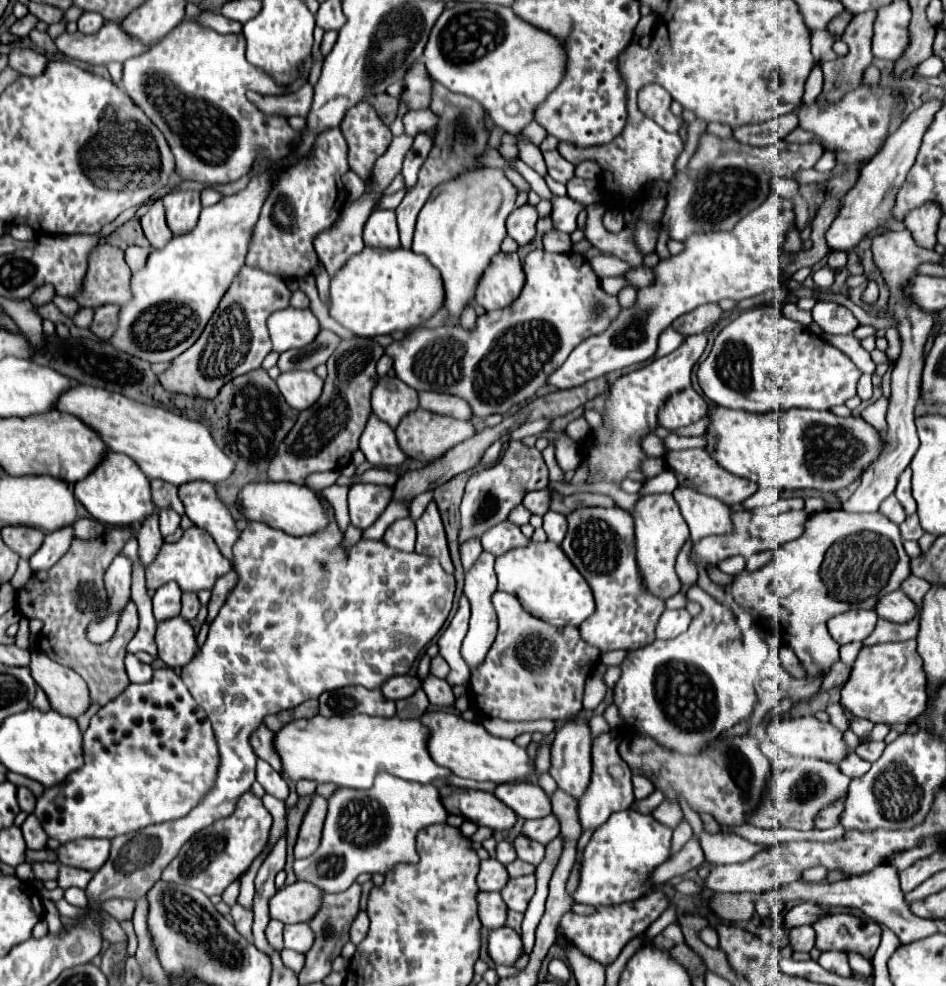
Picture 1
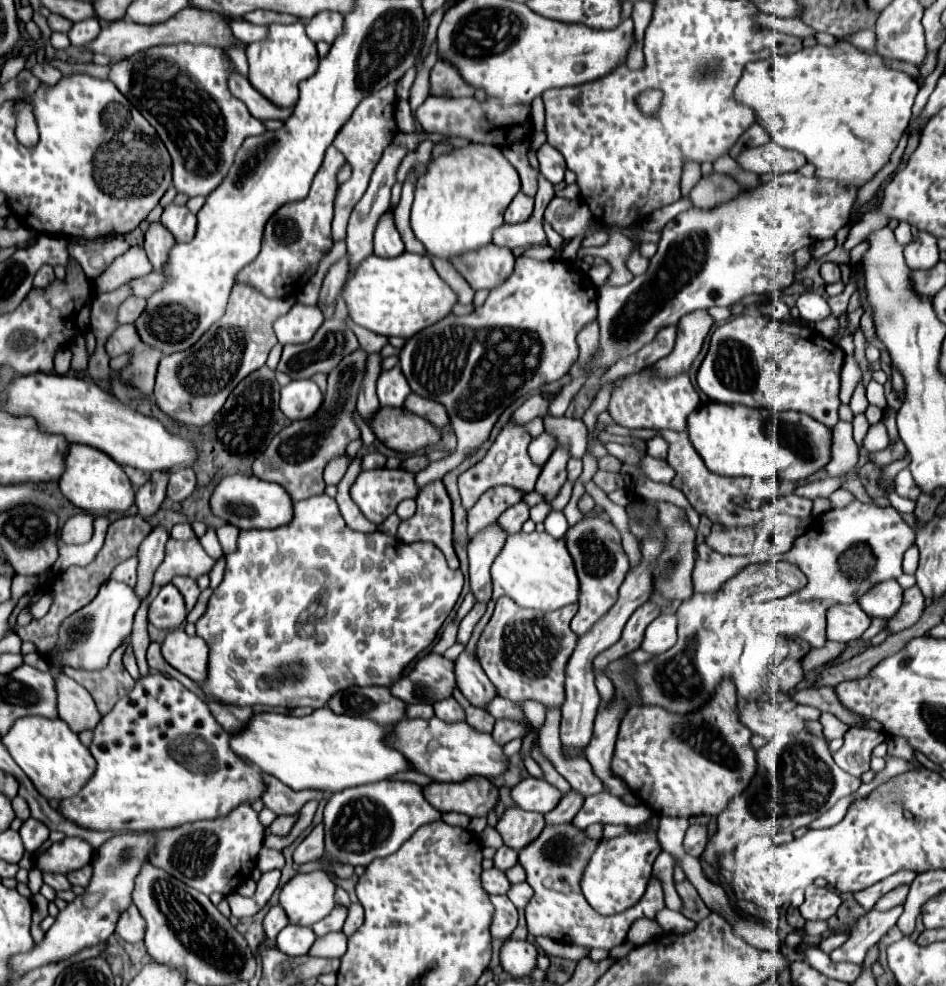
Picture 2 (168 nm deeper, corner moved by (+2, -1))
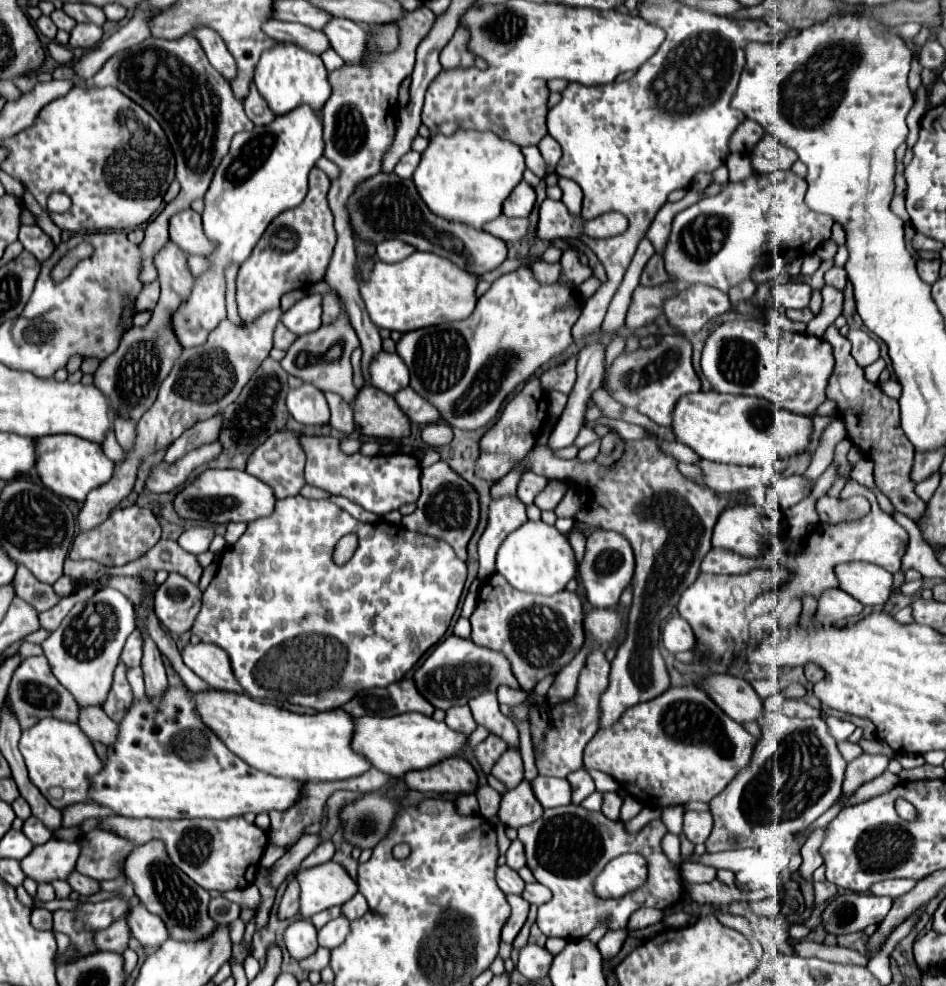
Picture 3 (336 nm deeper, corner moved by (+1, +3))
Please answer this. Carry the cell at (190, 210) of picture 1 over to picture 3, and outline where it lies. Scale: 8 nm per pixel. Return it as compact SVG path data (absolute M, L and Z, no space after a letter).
M182 210L172 216L170 240L178 244L186 254L210 256L216 250L216 242L206 238L200 214L196 214L194 210Z

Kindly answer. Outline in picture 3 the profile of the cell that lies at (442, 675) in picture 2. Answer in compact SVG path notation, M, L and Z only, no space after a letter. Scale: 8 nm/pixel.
M456 634L436 644L434 652L416 670L414 680L416 680L416 688L420 690L420 694L434 708L440 708L440 710L448 710L452 706L464 706L470 698L482 692L496 692L500 684L518 688L518 682L512 674L510 660L506 658L506 654L498 650L490 650L486 646L478 646L470 638L460 638Z

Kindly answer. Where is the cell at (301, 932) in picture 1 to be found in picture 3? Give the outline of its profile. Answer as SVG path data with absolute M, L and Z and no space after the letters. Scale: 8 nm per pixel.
M298 920L288 926L284 932L286 948L292 958L302 960L318 950L318 940L316 940L316 928L310 920Z

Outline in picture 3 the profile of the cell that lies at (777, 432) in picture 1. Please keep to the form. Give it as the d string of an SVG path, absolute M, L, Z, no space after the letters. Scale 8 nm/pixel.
M708 390L686 394L676 402L672 410L672 430L678 442L690 446L704 460L764 466L772 456L788 458L804 452L810 444L812 420L808 416L772 408L772 404L762 398Z

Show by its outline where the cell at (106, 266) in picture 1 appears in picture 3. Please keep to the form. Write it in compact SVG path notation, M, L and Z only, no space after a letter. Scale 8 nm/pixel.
M189 256L188 265L190 272L194 277L201 275L210 268L210 262L203 256Z

